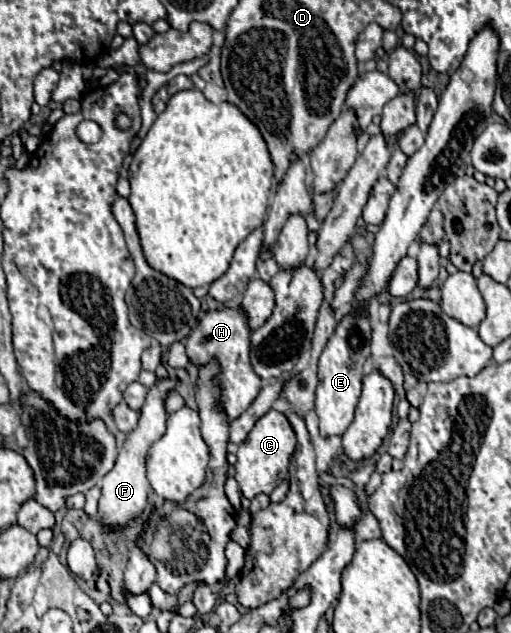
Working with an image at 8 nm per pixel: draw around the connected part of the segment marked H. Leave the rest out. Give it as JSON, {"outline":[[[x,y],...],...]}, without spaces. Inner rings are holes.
{"outline":[[[241,309],[209,311],[191,331],[185,343],[187,355],[191,363],[197,367],[201,365],[201,361],[209,361],[211,353],[217,353],[217,359],[221,363],[221,385],[223,385],[221,399],[229,419],[237,419],[239,415],[243,415],[261,391],[261,379],[255,375],[249,361],[249,333],[251,329],[247,327],[247,319],[241,313]]]}

